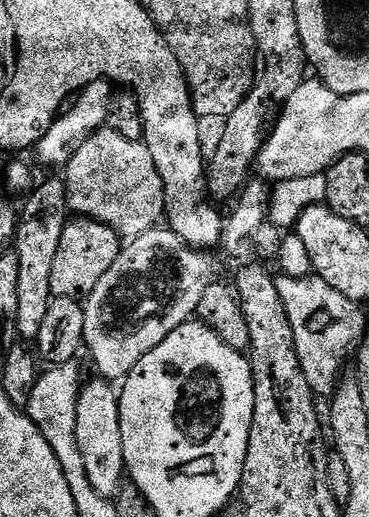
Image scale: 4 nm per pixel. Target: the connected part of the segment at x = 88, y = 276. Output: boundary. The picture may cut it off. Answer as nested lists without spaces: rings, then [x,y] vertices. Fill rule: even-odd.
[[[75,217],[67,221],[64,236],[60,236],[60,248],[56,248],[56,260],[52,264],[52,292],[54,298],[84,300],[100,284],[100,279],[112,264],[120,249],[120,239],[110,226],[95,222],[92,218]]]

